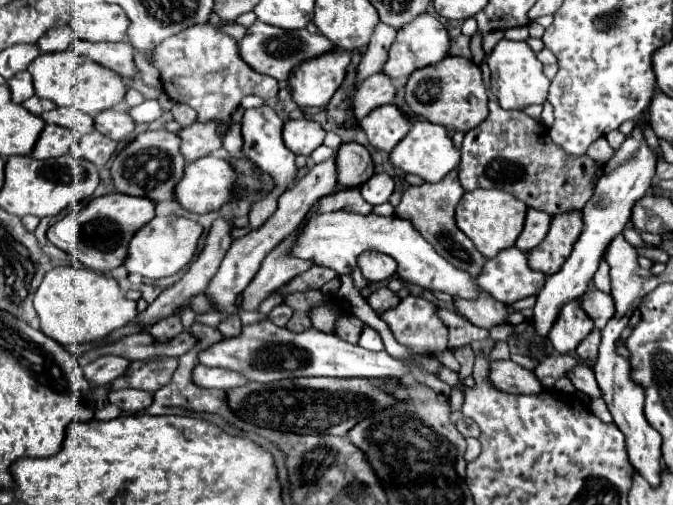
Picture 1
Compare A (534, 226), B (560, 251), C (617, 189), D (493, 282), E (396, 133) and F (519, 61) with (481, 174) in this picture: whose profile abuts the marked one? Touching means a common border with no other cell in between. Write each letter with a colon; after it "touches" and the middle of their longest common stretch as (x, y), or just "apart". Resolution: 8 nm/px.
A: touches (541, 210)
B: touches (566, 212)
C: touches (594, 188)
D: apart
E: apart
F: touches (502, 106)

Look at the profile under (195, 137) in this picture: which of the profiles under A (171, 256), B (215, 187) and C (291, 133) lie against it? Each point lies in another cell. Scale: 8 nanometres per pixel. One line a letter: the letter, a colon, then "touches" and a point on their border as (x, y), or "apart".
A: apart
B: touches (201, 157)
C: apart

